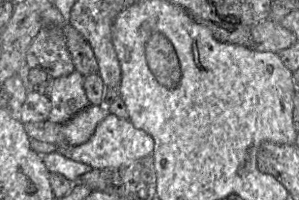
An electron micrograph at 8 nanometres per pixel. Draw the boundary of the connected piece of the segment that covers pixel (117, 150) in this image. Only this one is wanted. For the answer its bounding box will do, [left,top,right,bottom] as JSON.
[30,113,155,169]

